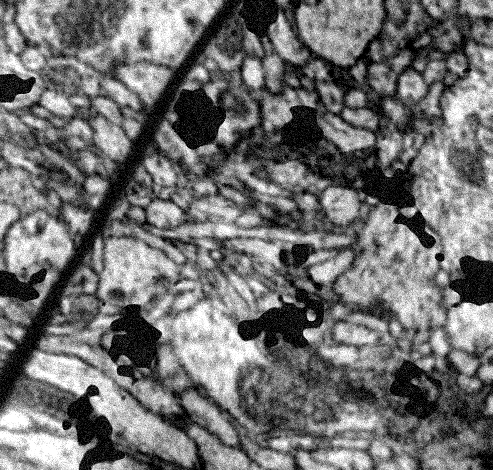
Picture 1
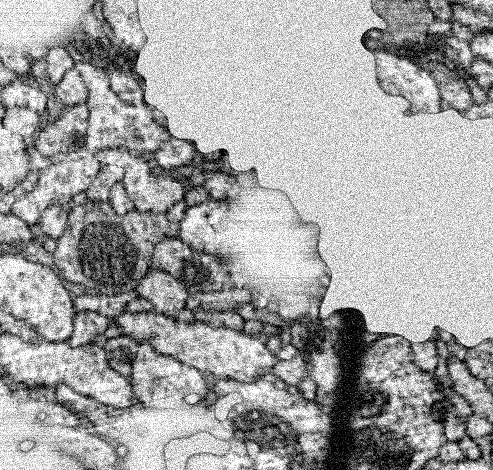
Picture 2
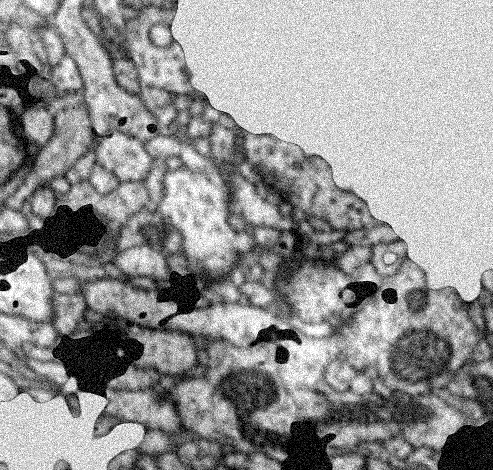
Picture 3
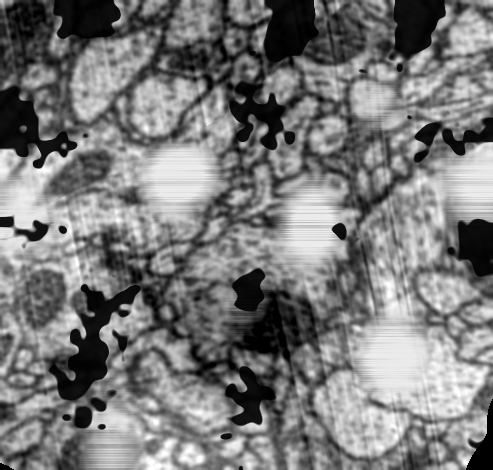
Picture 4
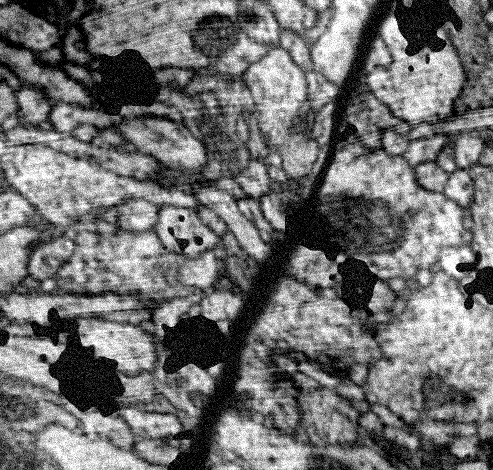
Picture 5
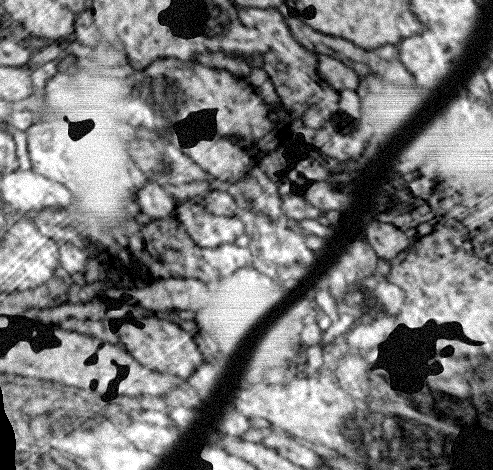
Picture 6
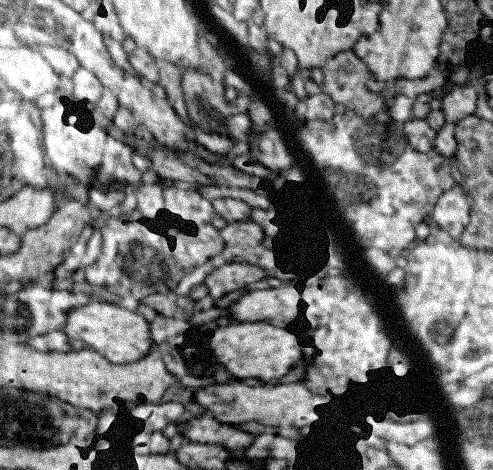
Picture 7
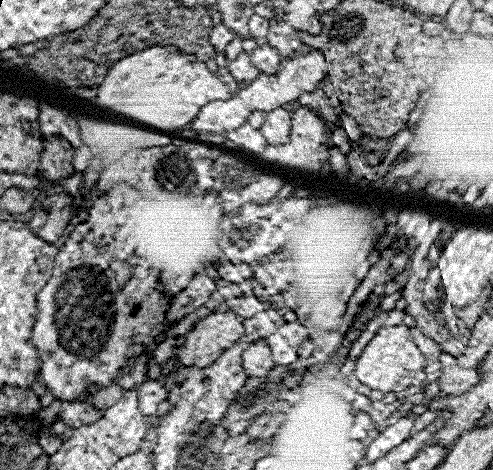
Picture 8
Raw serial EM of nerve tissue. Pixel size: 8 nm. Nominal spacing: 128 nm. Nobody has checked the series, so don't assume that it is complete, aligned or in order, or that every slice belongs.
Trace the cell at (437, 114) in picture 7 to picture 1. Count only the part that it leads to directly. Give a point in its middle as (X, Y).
(357, 98)

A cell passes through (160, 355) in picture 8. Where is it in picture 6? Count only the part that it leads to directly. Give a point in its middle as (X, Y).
(219, 203)

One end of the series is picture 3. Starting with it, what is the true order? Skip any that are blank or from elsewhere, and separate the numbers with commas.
3, 2, 4, 7, 5, 6, 1, 8

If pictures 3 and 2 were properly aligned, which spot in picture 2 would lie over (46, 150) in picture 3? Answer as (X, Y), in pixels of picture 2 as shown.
(66, 164)

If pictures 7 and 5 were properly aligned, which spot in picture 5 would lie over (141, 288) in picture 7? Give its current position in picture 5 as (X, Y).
(130, 302)

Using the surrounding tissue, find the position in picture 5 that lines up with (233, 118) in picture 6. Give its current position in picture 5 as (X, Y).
(219, 125)

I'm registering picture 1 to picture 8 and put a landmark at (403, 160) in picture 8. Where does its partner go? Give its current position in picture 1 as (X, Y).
(365, 261)

